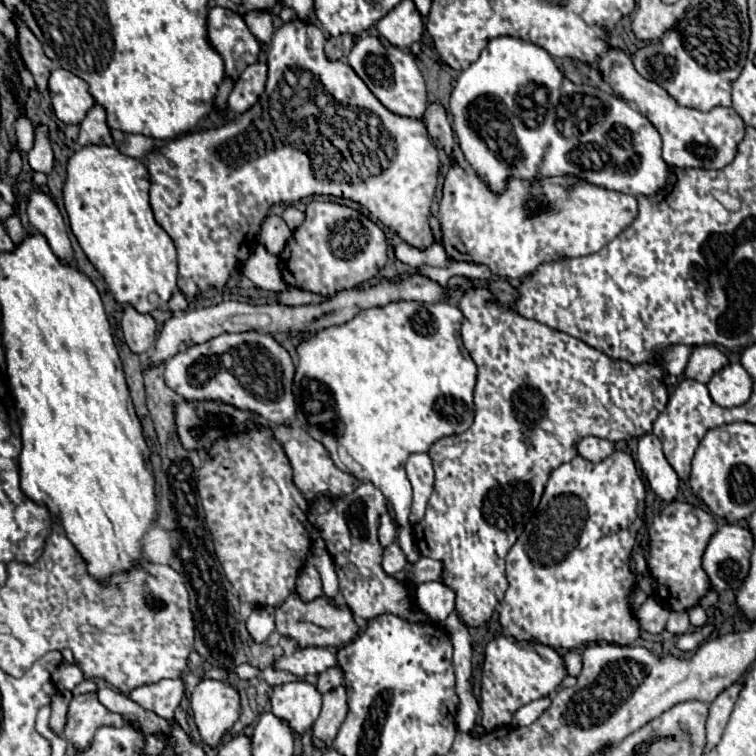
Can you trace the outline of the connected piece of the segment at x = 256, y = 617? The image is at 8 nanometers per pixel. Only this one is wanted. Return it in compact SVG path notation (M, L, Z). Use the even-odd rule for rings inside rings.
M256 606L246 624L248 624L248 632L256 642L266 642L266 638L274 632L274 608Z

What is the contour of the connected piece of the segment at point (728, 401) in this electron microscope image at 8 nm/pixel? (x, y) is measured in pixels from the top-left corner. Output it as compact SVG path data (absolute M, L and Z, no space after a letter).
M726 364L706 384L712 400L722 408L734 408L746 404L752 392L752 378L742 364Z

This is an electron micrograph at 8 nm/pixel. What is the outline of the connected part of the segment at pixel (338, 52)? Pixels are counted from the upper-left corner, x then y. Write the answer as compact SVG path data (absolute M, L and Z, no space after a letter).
M338 36L338 38L328 38L324 54L328 60L344 60L350 54L350 48L354 44L352 36Z

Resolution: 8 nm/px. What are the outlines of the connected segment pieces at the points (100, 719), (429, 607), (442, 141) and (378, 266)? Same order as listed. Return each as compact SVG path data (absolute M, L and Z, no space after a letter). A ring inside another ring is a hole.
M96 692L80 694L80 696L74 696L70 702L68 722L60 736L64 736L70 744L74 744L76 750L82 750L86 748L86 744L90 744L96 728L100 728L102 724L124 726L124 720L118 714L108 712L98 702Z
M424 582L420 586L414 586L414 602L436 624L442 624L446 616L454 610L454 600L454 590L444 582Z
M430 104L424 116L424 124L428 128L428 134L436 142L438 148L442 148L448 156L452 156L454 148L454 132L448 122L448 114L440 104Z
M312 200L306 206L306 218L292 232L286 250L290 252L286 260L286 270L290 272L288 282L320 296L334 294L338 288L352 288L378 276L388 258L386 234L380 226L354 208L326 200Z

